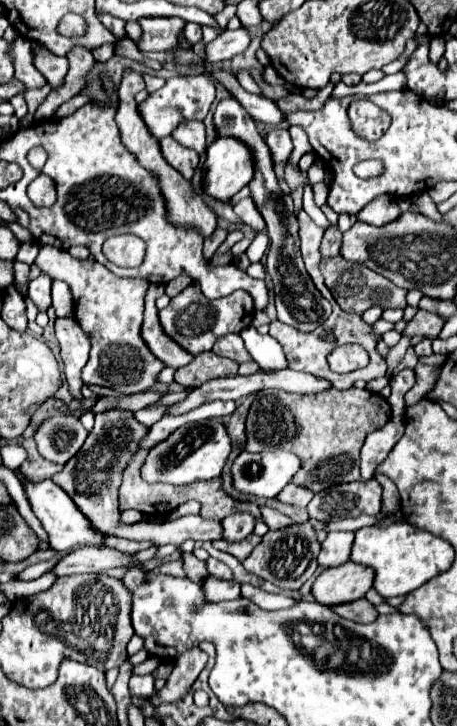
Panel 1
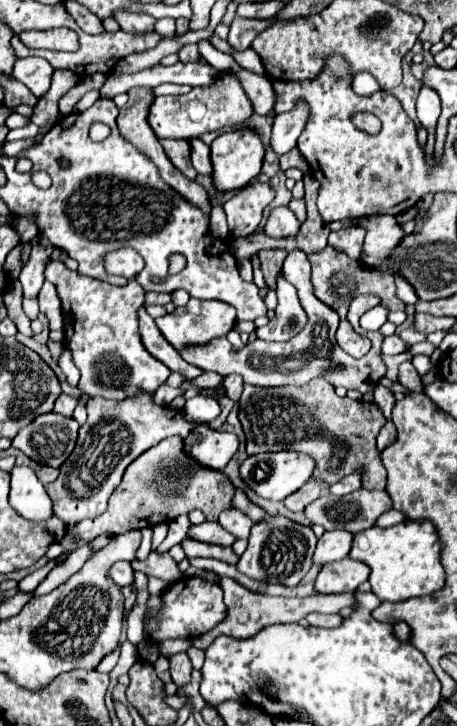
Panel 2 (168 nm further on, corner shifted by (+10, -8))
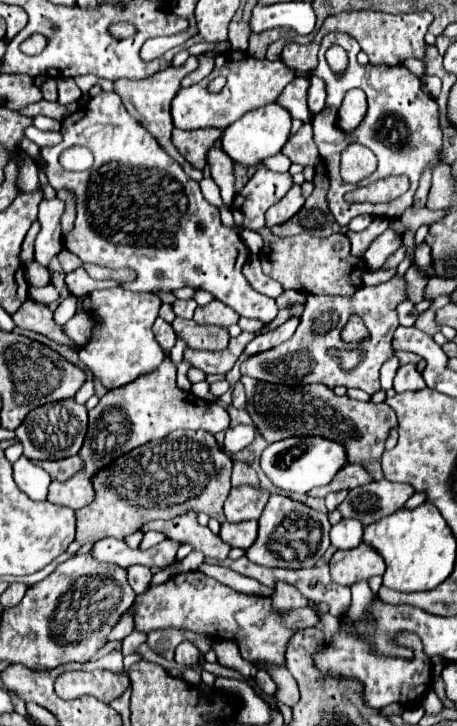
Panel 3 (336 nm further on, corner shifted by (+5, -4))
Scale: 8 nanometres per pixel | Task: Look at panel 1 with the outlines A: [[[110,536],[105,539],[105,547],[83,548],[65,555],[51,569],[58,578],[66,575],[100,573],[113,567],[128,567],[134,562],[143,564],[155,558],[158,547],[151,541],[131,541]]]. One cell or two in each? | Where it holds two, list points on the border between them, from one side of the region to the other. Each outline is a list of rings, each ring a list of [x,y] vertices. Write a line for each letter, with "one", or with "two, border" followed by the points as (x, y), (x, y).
A: two, border (153, 545), (135, 553), (122, 552), (115, 548), (105, 547)

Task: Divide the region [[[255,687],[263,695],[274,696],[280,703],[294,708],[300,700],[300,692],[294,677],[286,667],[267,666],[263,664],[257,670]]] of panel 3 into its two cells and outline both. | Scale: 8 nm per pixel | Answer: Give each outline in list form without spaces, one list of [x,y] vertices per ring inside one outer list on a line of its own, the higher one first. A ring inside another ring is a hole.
[[[263,664],[261,670],[265,670],[265,672],[270,674],[271,679],[274,680],[274,684],[277,685],[274,697],[280,703],[294,708],[301,696],[297,682],[288,672],[287,668]]]
[[[257,670],[254,681],[258,692],[263,695],[275,695],[277,685],[274,684],[274,680],[271,679],[270,674],[265,672],[265,670]]]

